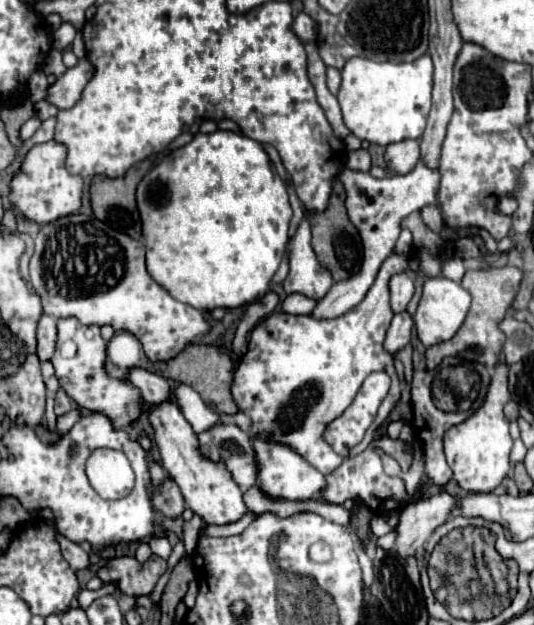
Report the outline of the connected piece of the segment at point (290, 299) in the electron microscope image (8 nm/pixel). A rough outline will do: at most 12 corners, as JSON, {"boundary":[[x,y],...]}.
{"boundary":[[292,293],[284,301],[284,311],[308,315],[316,307],[316,299]]}

